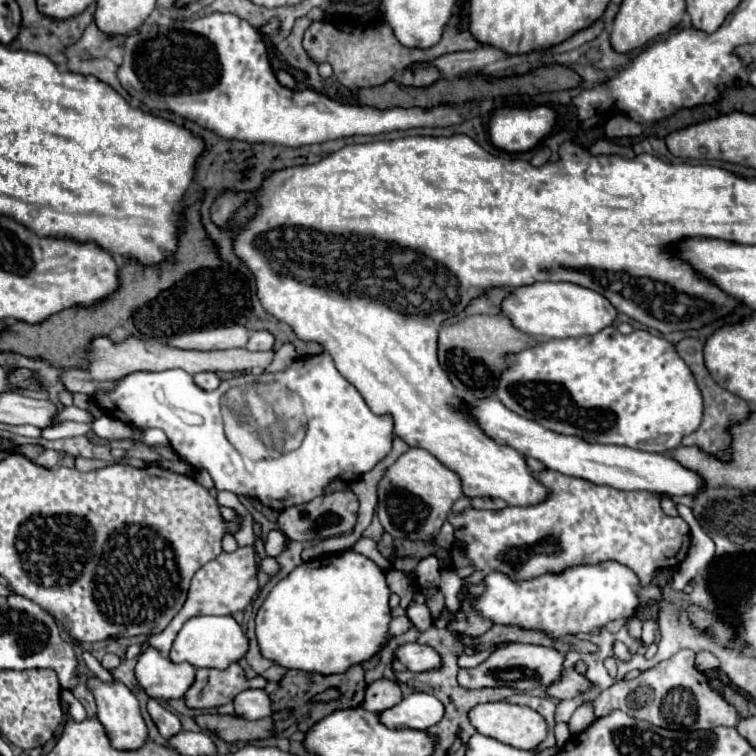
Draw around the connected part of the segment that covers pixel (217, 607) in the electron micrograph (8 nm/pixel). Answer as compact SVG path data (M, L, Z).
M246 546L246 548L238 548L234 552L222 552L218 558L210 560L208 564L204 564L194 574L190 590L188 590L186 604L182 606L182 610L174 616L174 620L168 624L168 628L164 632L150 636L148 642L152 646L156 646L166 656L174 644L174 636L180 632L180 628L186 620L190 620L194 616L202 616L202 614L234 614L234 612L240 612L252 602L256 592L258 592L258 576L256 576L254 548Z

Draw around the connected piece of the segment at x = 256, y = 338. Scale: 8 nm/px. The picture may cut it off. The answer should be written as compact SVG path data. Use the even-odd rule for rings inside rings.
M256 330L250 334L250 340L246 344L248 350L270 350L274 346L274 336L268 330Z

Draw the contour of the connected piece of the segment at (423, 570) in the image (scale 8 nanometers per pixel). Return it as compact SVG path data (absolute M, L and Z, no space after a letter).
M426 556L424 560L418 562L416 570L414 570L414 580L418 586L424 586L424 588L432 588L432 586L438 586L440 582L440 562L438 562L438 556Z

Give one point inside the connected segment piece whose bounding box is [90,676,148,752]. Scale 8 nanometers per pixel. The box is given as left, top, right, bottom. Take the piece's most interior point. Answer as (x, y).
(118, 711)

